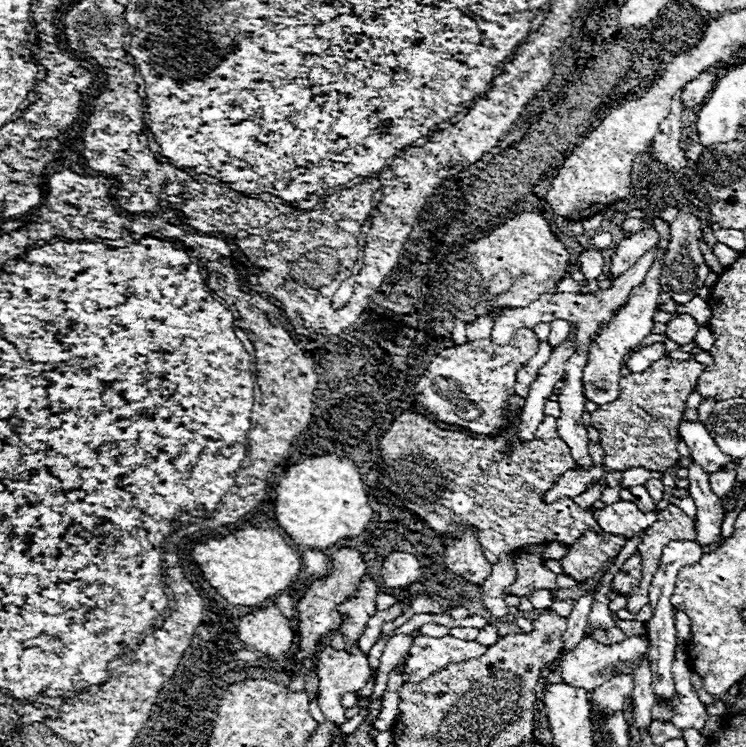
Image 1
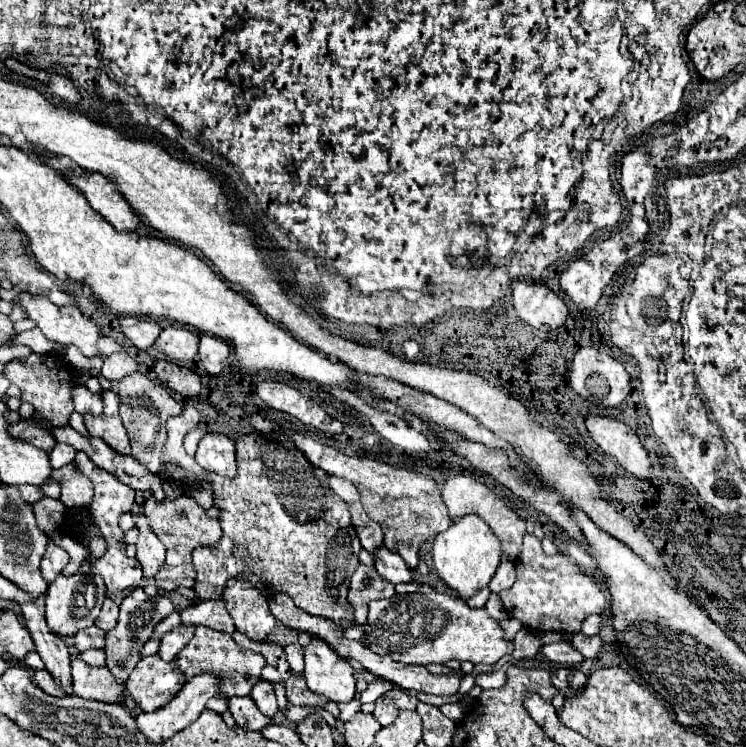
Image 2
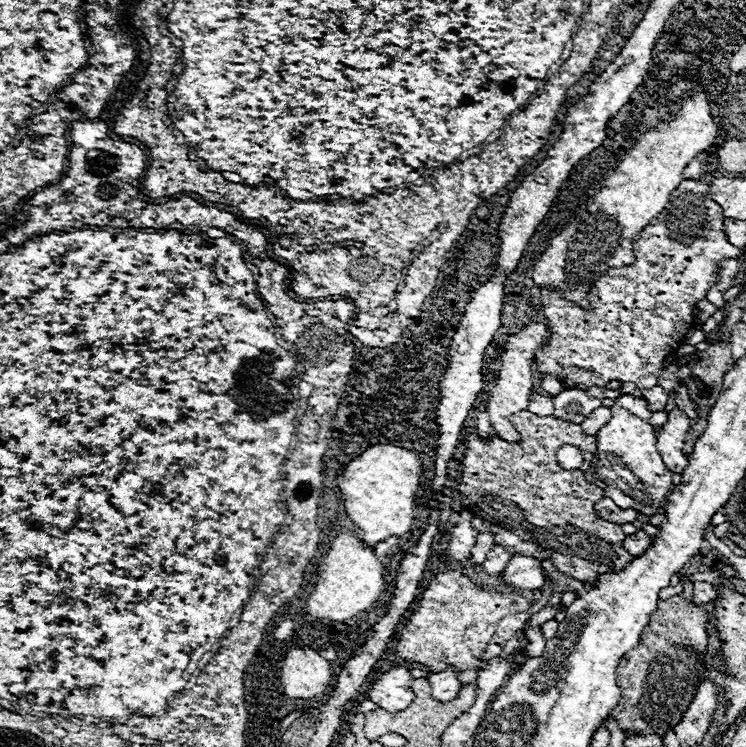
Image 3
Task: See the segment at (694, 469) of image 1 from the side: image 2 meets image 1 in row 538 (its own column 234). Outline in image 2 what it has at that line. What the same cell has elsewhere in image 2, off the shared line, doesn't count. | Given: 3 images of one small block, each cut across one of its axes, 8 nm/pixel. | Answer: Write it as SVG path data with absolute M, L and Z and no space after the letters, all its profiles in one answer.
M234 696L228 700L228 706L230 706L230 712L232 712L236 724L246 730L262 730L274 722L272 718L264 716L258 710L258 706L254 704L254 700L250 696L244 696L244 698Z

